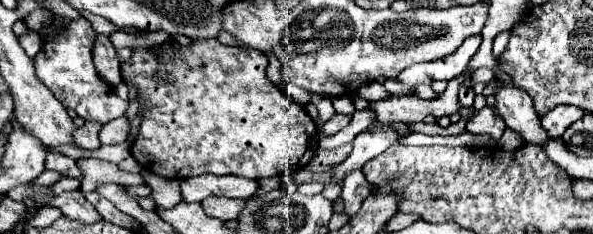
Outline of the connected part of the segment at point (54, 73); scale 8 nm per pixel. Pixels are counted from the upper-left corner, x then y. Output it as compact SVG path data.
M79 17L71 21L71 25L65 31L45 41L41 51L33 57L33 61L35 61L35 71L39 81L51 89L51 93L63 103L63 107L77 111L77 115L83 117L85 121L109 123L117 117L123 117L129 103L119 99L113 93L113 87L109 87L105 81L99 79L91 61L91 47L93 47L95 35L97 33L93 31L91 23Z

